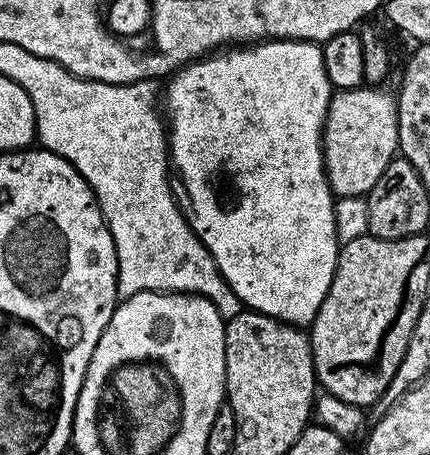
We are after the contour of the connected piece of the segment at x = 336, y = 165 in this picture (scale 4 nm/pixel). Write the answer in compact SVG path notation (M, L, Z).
M381 87L343 89L333 94L329 102L329 115L325 119L323 144L325 146L325 173L337 197L365 197L379 183L379 175L387 171L394 157L398 156L397 113L398 102L394 94L384 93Z

